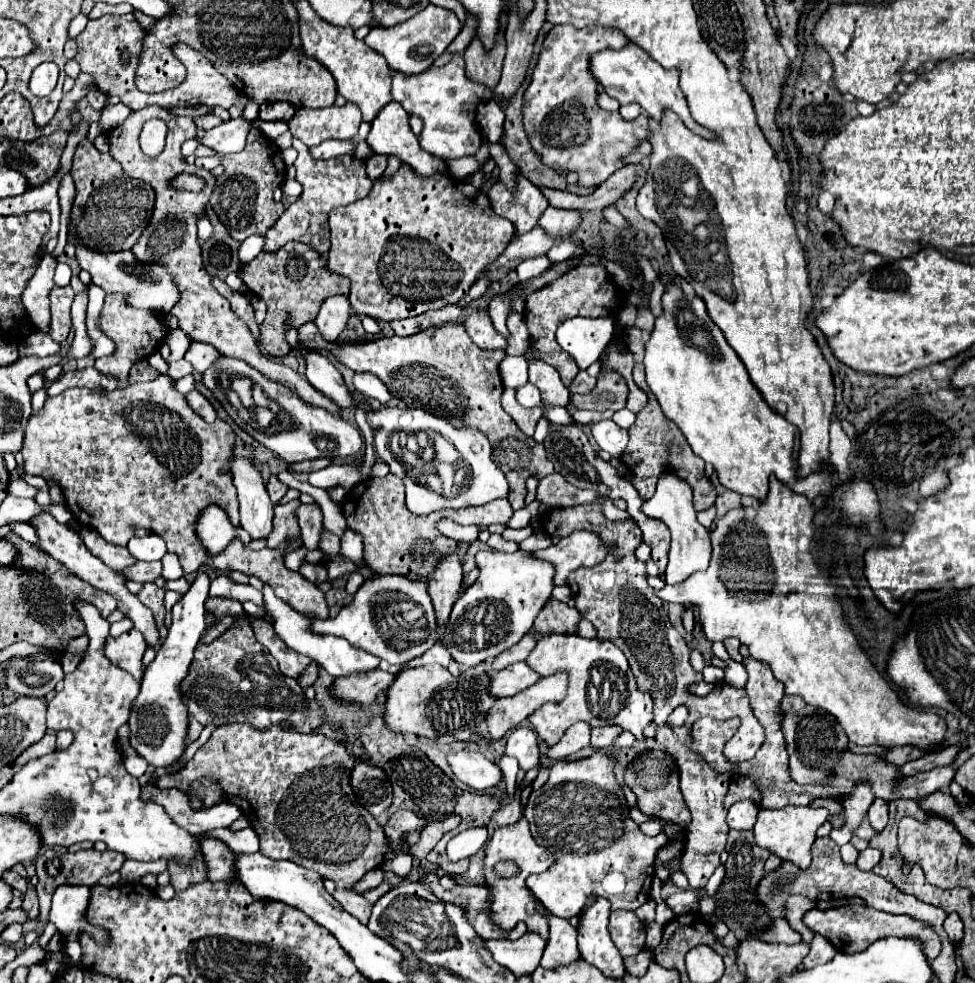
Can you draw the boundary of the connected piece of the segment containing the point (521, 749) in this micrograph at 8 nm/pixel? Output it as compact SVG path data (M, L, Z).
M517 727L507 735L505 755L511 755L519 761L523 771L531 771L541 765L541 751L539 751L539 737L531 727Z

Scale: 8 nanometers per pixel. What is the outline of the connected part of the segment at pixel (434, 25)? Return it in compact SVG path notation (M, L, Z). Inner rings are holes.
M427 5L423 11L419 11L415 17L407 19L405 23L399 23L389 29L381 29L381 27L371 29L371 33L365 37L365 43L377 53L381 53L391 69L403 73L421 73L423 69L433 65L433 61L449 47L449 43L459 35L459 31L461 31L461 23L453 11Z

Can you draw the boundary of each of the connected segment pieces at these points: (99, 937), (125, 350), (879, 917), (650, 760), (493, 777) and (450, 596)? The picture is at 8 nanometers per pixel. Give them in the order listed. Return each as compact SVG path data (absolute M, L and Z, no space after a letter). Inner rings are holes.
M61 885L53 891L53 905L49 913L49 921L55 923L57 931L65 937L63 953L65 963L75 965L81 957L79 935L90 933L99 943L107 943L108 932L102 928L92 926L85 919L85 909L89 901L89 887L73 887Z
M115 293L113 297L105 299L105 307L101 313L101 329L103 333L115 343L115 351L109 357L101 357L95 361L95 367L111 377L121 379L123 387L127 387L127 375L129 369L141 361L147 359L151 353L155 353L163 343L169 333L169 327L165 323L165 315L149 309L135 309L133 305L127 303L127 297L121 293Z
M845 903L845 905L837 905L833 909L827 911L819 911L819 909L811 909L805 913L803 923L821 933L823 937L827 937L837 951L843 953L855 953L855 951L863 951L867 949L873 941L883 939L883 937L891 937L891 935L901 935L901 937L923 937L923 941L927 941L927 957L931 957L931 961L941 953L941 937L935 933L933 927L929 927L925 921L913 919L909 915L891 915L891 913L883 913L877 909L871 909L867 905L857 905L857 903Z
M653 749L649 753L643 753L639 759L635 759L625 775L625 785L637 795L639 809L647 815L657 815L661 819L667 819L671 823L681 825L683 829L691 823L691 813L687 809L687 803L679 791L679 775L675 769L675 763L659 749Z
M461 749L459 753L447 755L453 773L473 789L497 787L503 781L503 771L497 763L483 757L479 751Z
M445 557L439 563L439 569L431 573L429 595L433 599L439 627L443 627L449 621L449 613L461 595L461 581L463 581L463 571L459 557Z

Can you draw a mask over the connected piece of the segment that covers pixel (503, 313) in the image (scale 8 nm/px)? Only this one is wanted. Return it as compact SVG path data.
M496 294L496 296L489 302L488 312L495 329L497 329L497 333L501 333L505 339L509 339L511 333L509 333L509 329L507 329L505 324L507 315L510 312L510 301L507 294Z

